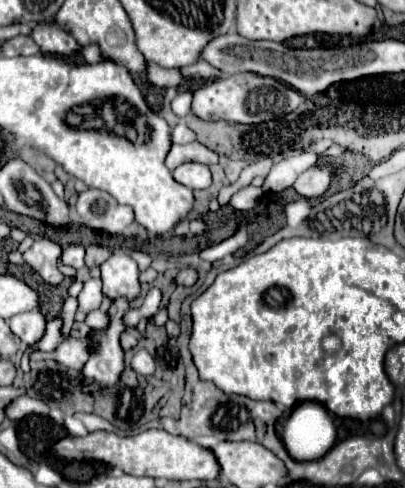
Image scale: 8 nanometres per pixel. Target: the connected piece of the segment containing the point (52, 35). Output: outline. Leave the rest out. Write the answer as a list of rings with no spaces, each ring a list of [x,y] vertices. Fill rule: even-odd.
[[[41,24],[41,26],[37,26],[33,30],[31,38],[41,48],[43,54],[69,58],[71,54],[81,50],[81,44],[77,44],[77,40],[73,40],[73,36],[69,36],[69,32],[65,32],[63,28],[55,26],[55,24]]]

